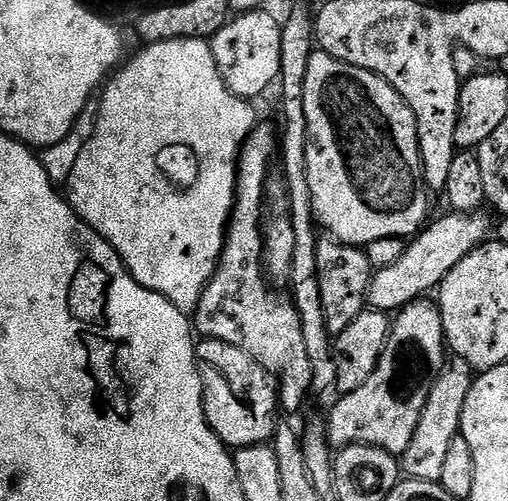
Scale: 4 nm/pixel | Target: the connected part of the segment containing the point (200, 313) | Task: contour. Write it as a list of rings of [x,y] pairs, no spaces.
[[[264,120],[257,121],[256,126],[250,132],[250,136],[246,136],[246,140],[240,145],[240,152],[236,155],[236,200],[232,203],[232,212],[228,216],[228,229],[224,232],[224,247],[220,253],[220,263],[216,266],[216,271],[211,280],[206,284],[206,288],[202,292],[202,296],[198,300],[194,311],[194,330],[201,339],[213,338],[219,342],[226,344],[234,344],[234,348],[242,348],[242,352],[246,352],[246,356],[252,359],[265,368],[271,368],[278,375],[278,406],[281,411],[284,410],[300,410],[304,406],[304,401],[313,393],[312,391],[312,372],[309,361],[309,353],[306,352],[305,341],[302,336],[302,320],[296,307],[290,301],[287,293],[278,294],[271,290],[269,279],[266,277],[266,267],[264,265],[264,231],[262,223],[265,221],[266,213],[264,214],[264,193],[268,190],[268,173],[272,170],[272,161],[277,161],[278,155],[281,153],[281,135],[271,126],[270,123]]]

